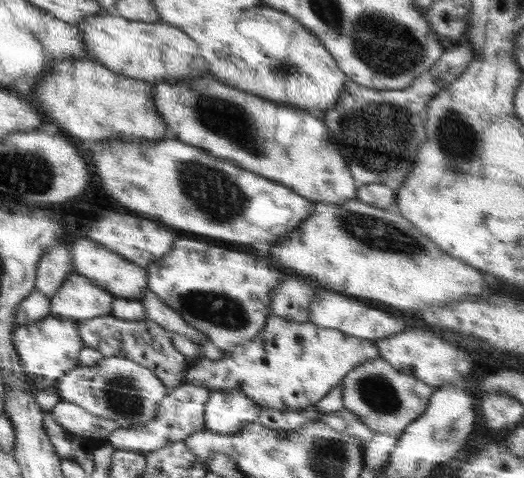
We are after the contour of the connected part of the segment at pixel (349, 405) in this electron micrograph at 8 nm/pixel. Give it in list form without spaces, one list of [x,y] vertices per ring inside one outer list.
[[[382,359],[368,361],[349,372],[342,381],[343,407],[357,414],[373,432],[401,436],[422,412],[431,399],[433,388],[419,380],[397,371]]]

